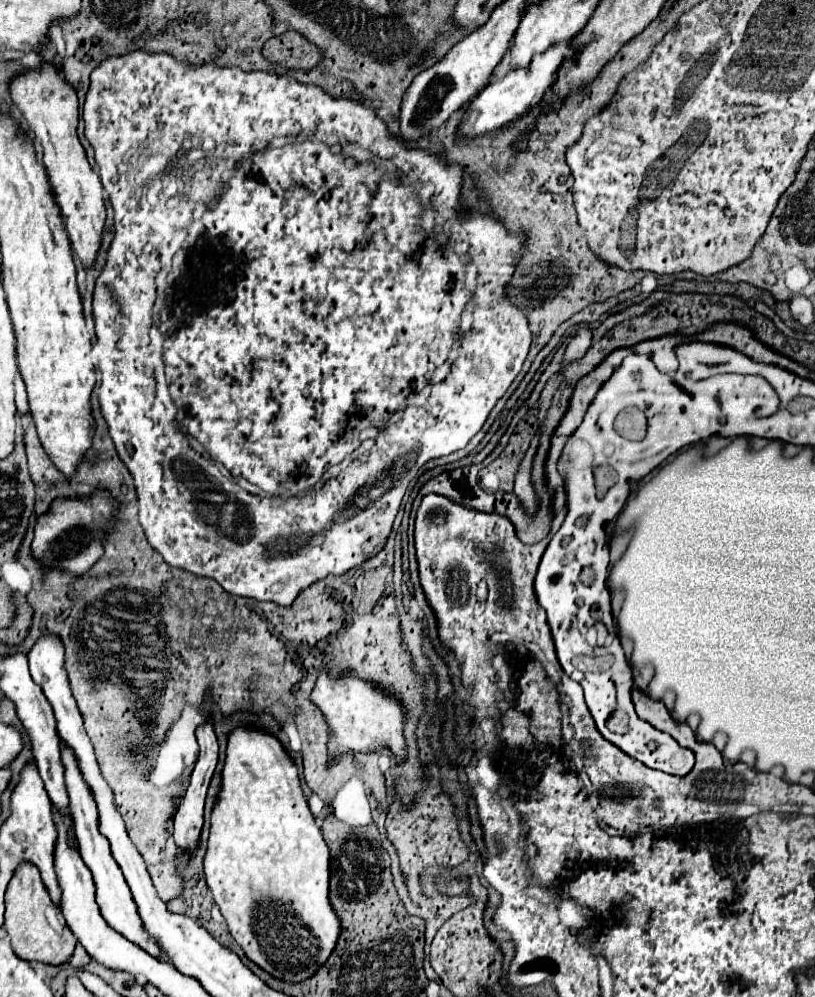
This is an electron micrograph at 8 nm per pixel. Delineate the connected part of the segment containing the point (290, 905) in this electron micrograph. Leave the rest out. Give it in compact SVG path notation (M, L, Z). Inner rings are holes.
M244 725L244 727L236 727L234 731L228 733L228 747L226 747L226 761L224 761L224 771L222 771L222 783L220 783L220 791L212 809L212 827L210 827L210 839L208 839L208 851L204 857L204 873L206 873L206 883L214 893L214 901L220 907L220 913L226 919L226 925L232 933L232 937L236 939L236 943L242 945L242 949L246 951L248 959L252 959L254 963L258 963L264 971L268 971L274 977L280 977L284 981L304 981L308 977L312 977L312 973L318 971L318 967L328 959L330 951L336 945L338 933L340 933L340 921L336 917L336 913L330 907L328 901L328 881L330 881L330 849L322 837L322 831L308 807L308 801L302 793L300 787L300 777L298 777L298 767L292 759L292 755L288 753L288 749L280 743L278 737L274 737L272 733L268 733L266 729L260 727L252 727L252 725Z

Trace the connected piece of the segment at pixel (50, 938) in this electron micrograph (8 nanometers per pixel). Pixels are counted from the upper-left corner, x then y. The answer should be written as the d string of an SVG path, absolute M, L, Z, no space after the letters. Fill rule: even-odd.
M22 861L14 877L8 883L6 889L6 913L4 913L4 927L8 929L12 949L18 957L26 961L42 961L60 965L68 961L68 957L74 951L76 939L68 927L68 923L62 919L62 913L58 911L58 905L50 899L48 889L40 877L40 871L36 865Z

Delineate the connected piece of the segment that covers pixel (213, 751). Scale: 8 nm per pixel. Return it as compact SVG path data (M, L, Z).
M212 715L206 717L206 721L196 729L196 739L198 739L198 745L200 745L200 755L198 755L198 761L196 761L196 767L192 771L192 777L190 777L190 787L186 789L186 793L182 795L180 799L180 805L178 805L178 811L174 815L174 829L172 829L172 837L176 841L176 845L186 851L186 853L192 853L198 849L198 843L200 843L200 831L202 831L202 811L204 811L204 799L206 799L206 791L208 791L208 783L210 783L210 777L214 773L214 767L218 763L218 741L216 741L216 733L214 733L214 719Z

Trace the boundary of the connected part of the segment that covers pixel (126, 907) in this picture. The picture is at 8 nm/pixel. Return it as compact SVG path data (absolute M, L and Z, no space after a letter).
M60 741L60 757L62 757L62 765L64 765L64 781L66 781L66 791L70 797L70 811L72 811L74 825L76 825L76 839L78 839L80 855L92 871L92 877L96 883L96 903L102 911L102 917L114 931L118 931L132 943L138 943L152 957L162 959L162 955L158 955L158 947L154 947L154 943L150 943L150 939L146 939L146 931L142 931L142 923L138 919L138 911L136 911L136 903L130 895L130 887L118 867L118 863L114 863L114 857L110 855L110 843L106 843L106 837L98 829L98 809L96 809L94 795L84 781L84 775L80 771L80 763L78 763L74 751L64 741Z

